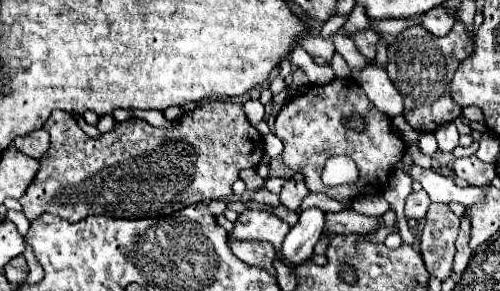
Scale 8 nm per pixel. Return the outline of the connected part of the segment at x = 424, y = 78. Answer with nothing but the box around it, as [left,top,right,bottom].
[387,20,475,132]

